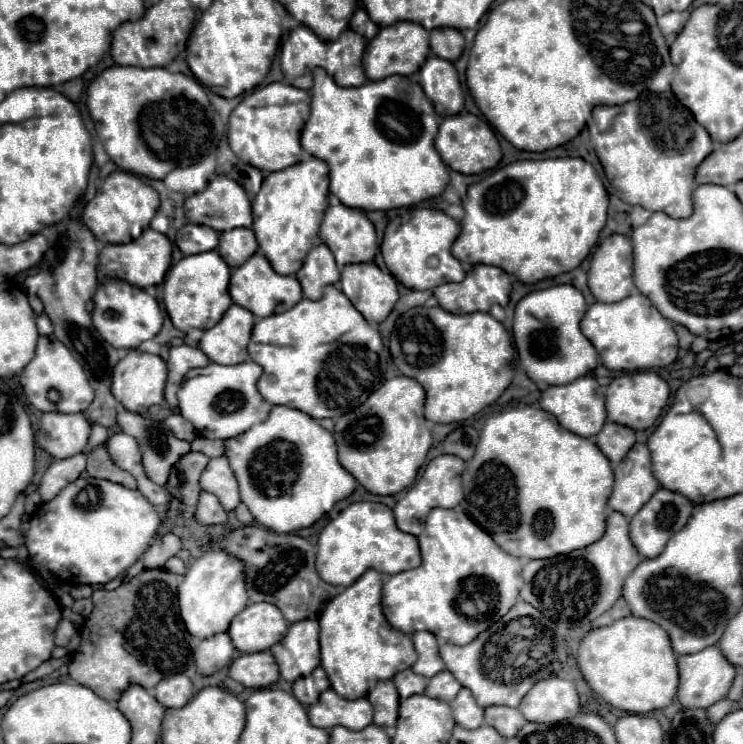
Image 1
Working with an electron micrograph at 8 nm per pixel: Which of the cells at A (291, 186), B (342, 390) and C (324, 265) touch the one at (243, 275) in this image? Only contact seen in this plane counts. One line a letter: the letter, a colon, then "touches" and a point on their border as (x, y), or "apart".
A: touches (271, 265)
B: touches (281, 312)
C: touches (299, 284)

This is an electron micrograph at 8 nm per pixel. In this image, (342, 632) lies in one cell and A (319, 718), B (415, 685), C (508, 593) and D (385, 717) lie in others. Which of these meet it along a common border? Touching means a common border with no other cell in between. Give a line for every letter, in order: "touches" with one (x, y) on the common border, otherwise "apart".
A: touches (346, 698)
B: touches (401, 671)
C: touches (384, 614)
D: touches (377, 681)

